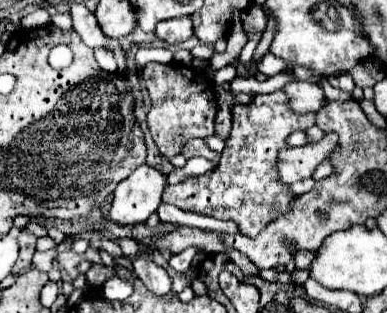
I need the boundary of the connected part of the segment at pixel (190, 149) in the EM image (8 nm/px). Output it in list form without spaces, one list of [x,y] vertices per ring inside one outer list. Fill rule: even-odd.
[[[189,140],[189,142],[183,146],[181,154],[183,154],[185,158],[203,156],[203,158],[207,158],[207,160],[211,160],[211,162],[219,162],[219,154],[213,152],[211,148],[207,148],[207,144],[205,144],[203,140]]]

